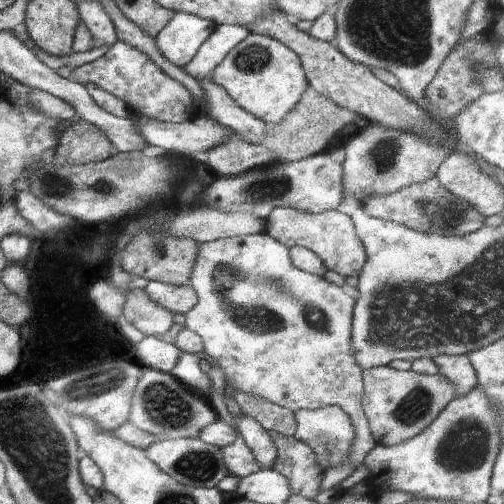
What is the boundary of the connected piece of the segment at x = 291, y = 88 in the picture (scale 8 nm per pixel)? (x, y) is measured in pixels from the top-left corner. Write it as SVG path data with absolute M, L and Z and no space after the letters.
M250 33L236 44L224 60L213 68L212 78L240 108L271 126L278 124L298 104L309 85L299 56L279 40L258 33Z

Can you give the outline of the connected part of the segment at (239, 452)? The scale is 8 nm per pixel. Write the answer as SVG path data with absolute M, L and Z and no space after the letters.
M236 430L234 442L220 449L224 464L230 475L250 476L261 469L260 462L254 458L254 454L248 448L248 445L242 440L241 434Z

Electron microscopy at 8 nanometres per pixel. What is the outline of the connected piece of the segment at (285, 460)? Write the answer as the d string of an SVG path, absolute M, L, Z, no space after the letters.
M278 432L270 434L278 454L273 467L287 479L294 495L315 499L320 492L325 469L316 460L313 448L294 436L282 436Z

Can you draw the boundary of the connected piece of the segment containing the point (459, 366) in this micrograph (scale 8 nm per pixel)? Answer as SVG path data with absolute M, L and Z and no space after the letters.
M439 354L431 358L438 366L438 373L448 376L452 384L456 384L457 396L464 396L478 384L477 376L467 355L448 356Z

